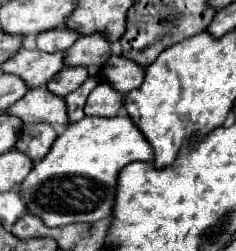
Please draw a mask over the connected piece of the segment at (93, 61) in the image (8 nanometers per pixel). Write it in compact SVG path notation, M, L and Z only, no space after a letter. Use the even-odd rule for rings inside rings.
M91 33L91 35L81 35L73 43L73 47L65 51L65 65L101 69L109 57L111 57L111 43L101 33Z

